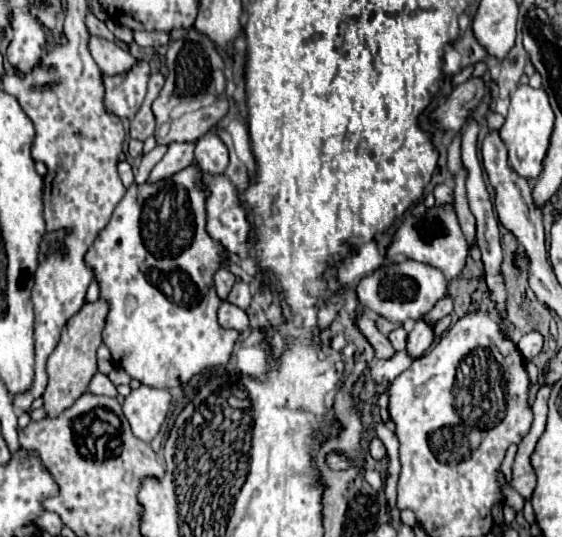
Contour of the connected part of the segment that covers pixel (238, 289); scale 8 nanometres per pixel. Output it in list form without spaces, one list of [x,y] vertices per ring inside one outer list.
[[[238,281],[238,283],[232,287],[232,293],[230,293],[228,301],[234,303],[234,305],[238,305],[238,307],[242,307],[242,309],[246,309],[246,307],[250,305],[250,301],[252,301],[250,285],[244,283],[244,281]]]

